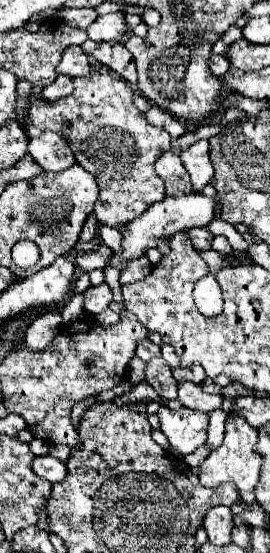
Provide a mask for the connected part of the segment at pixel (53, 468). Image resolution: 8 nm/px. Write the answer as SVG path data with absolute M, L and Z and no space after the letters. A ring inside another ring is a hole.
M37 456L33 460L33 472L37 476L41 476L41 478L45 478L45 480L55 484L55 482L61 482L65 478L67 468L65 468L63 462L59 462L53 456Z

